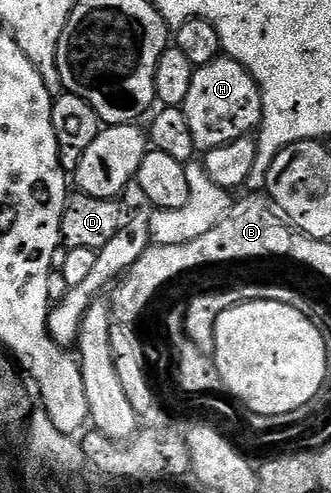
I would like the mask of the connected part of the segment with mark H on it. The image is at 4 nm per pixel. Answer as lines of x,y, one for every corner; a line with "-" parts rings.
224,55
217,57
211,63
198,65
194,68
191,87
187,90
187,99
180,106
183,115
187,115
187,127
195,138
197,153
204,155
213,149
223,147
227,143
237,141
241,137
256,134
261,127
263,115
263,99
255,79
237,62
234,57

